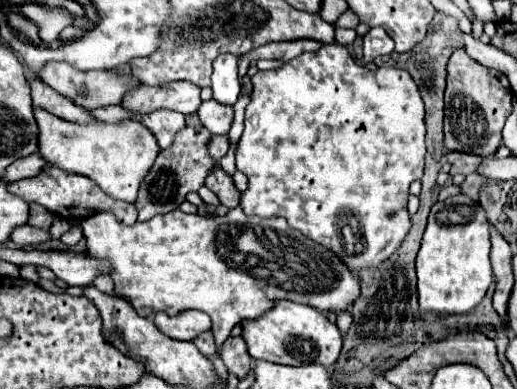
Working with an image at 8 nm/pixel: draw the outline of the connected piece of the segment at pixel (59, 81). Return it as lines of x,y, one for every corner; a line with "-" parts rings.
49,63
47,67
43,67
43,71
39,71
39,77
47,81
61,95
67,95
73,103
83,105
87,109
95,109
103,105
117,105
119,99
125,95
125,91
129,91
131,87
139,83
139,79
135,79
133,75
123,75
117,71
87,71
85,73
85,71
75,71
73,67
67,67
67,63

